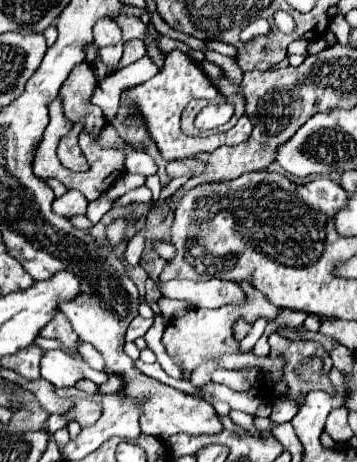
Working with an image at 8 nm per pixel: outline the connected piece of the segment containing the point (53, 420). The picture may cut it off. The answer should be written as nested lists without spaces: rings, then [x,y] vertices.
[[[52,414],[48,417],[45,422],[44,428],[53,435],[55,431],[66,427],[67,426],[67,419],[62,415]]]

